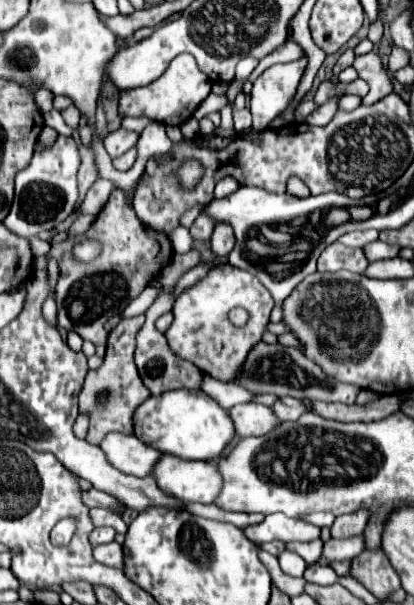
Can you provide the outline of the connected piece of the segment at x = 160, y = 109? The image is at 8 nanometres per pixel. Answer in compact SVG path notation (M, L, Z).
M182 53L172 59L172 63L164 71L164 75L160 79L156 79L152 85L120 91L118 113L120 113L120 117L148 117L156 123L178 127L192 117L196 107L208 97L210 89L212 89L212 83L198 69L196 59L188 53Z

